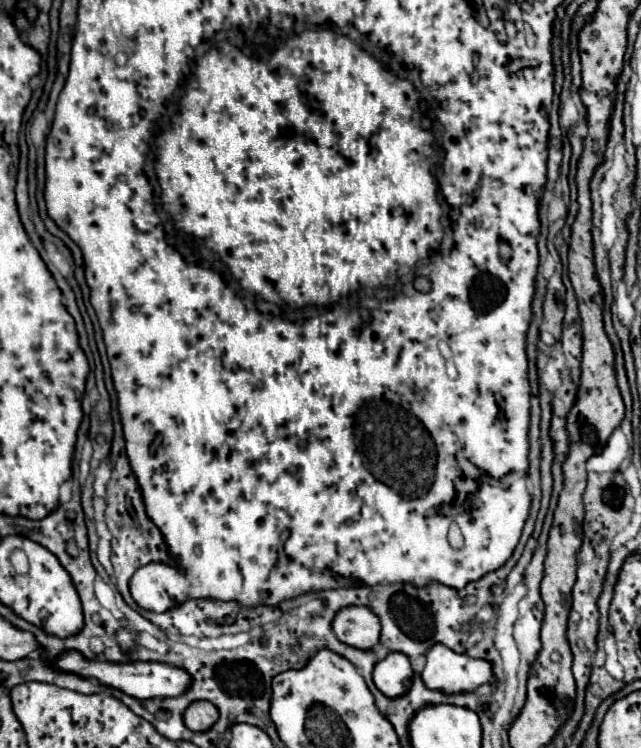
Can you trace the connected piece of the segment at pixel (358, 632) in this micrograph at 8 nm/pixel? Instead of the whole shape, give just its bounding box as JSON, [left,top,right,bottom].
[332,605,380,649]

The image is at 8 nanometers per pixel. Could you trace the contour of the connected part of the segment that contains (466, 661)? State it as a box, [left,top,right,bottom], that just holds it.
[422,643,490,693]

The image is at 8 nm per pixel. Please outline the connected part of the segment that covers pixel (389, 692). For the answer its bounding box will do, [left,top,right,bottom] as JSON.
[374,651,412,697]

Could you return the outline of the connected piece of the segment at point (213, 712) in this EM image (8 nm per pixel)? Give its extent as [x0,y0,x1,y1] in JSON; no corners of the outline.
[184,701,218,731]

